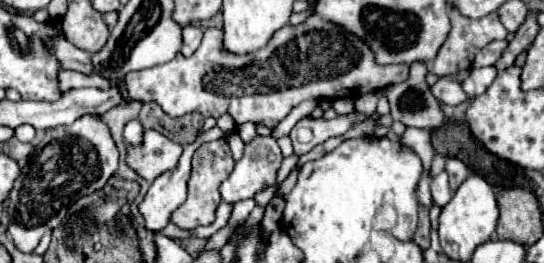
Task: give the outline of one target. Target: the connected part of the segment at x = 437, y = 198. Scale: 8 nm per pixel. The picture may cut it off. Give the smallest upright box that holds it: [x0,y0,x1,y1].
[431,170,453,206]

